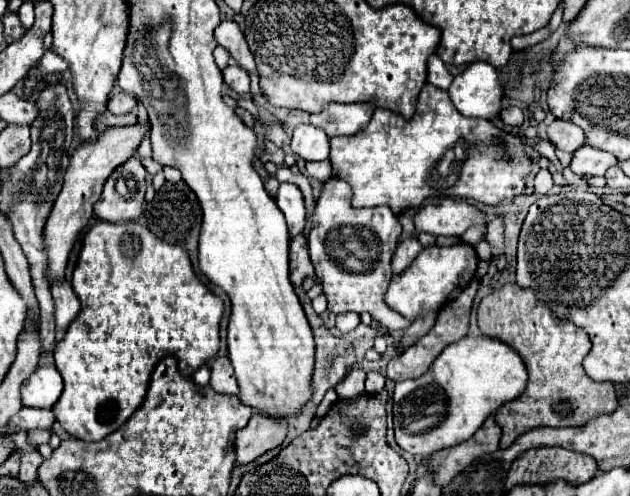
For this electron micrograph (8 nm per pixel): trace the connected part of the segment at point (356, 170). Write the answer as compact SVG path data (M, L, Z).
M426 83L418 95L418 105L416 105L416 113L412 119L404 119L400 113L394 113L390 109L376 109L374 115L372 115L372 121L370 125L360 131L358 135L352 135L352 137L332 137L332 149L330 149L330 157L328 161L332 163L332 177L338 177L338 179L344 179L346 183L350 183L352 187L352 207L374 207L374 205L388 205L396 215L402 213L404 209L418 209L426 199L430 197L462 197L462 199L474 199L478 203L486 203L486 205L498 205L498 203L512 203L514 197L522 195L524 191L524 177L528 175L530 171L530 155L526 153L526 147L522 143L522 139L518 135L512 135L512 133L504 133L502 129L498 129L492 121L486 121L486 119L470 119L470 117L464 117L458 113L458 109L450 103L450 97L444 89L438 89L430 83Z

